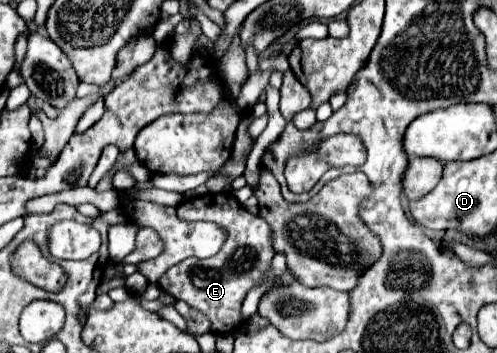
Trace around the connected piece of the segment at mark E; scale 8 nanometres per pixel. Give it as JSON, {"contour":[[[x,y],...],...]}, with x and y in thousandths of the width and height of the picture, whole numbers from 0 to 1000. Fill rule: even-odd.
{"contour":[[[412,547],[372,564],[364,581],[356,581],[356,615],[368,626],[429,626],[457,654],[457,677],[433,728],[368,734],[364,745],[340,756],[316,807],[352,847],[364,847],[376,864],[408,881],[429,915],[429,943],[465,949],[481,932],[485,858],[497,824],[529,790],[553,722],[545,700],[545,643],[521,609],[505,609],[461,547]]]}

